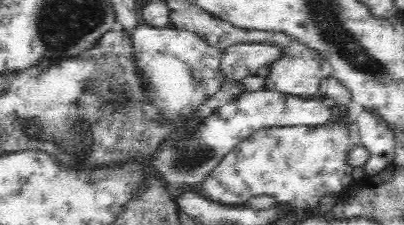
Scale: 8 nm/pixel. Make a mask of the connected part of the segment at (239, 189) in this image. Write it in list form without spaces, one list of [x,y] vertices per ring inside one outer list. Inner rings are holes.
[[[333,121],[324,126],[306,128],[274,127],[260,129],[251,137],[238,144],[234,151],[230,151],[222,162],[204,179],[204,183],[197,186],[197,190],[209,200],[218,203],[242,203],[259,195],[269,195],[278,204],[300,209],[318,208],[322,197],[326,195],[342,195],[356,183],[354,179],[355,167],[350,164],[350,155],[355,146],[361,145],[361,138],[354,123]]]

